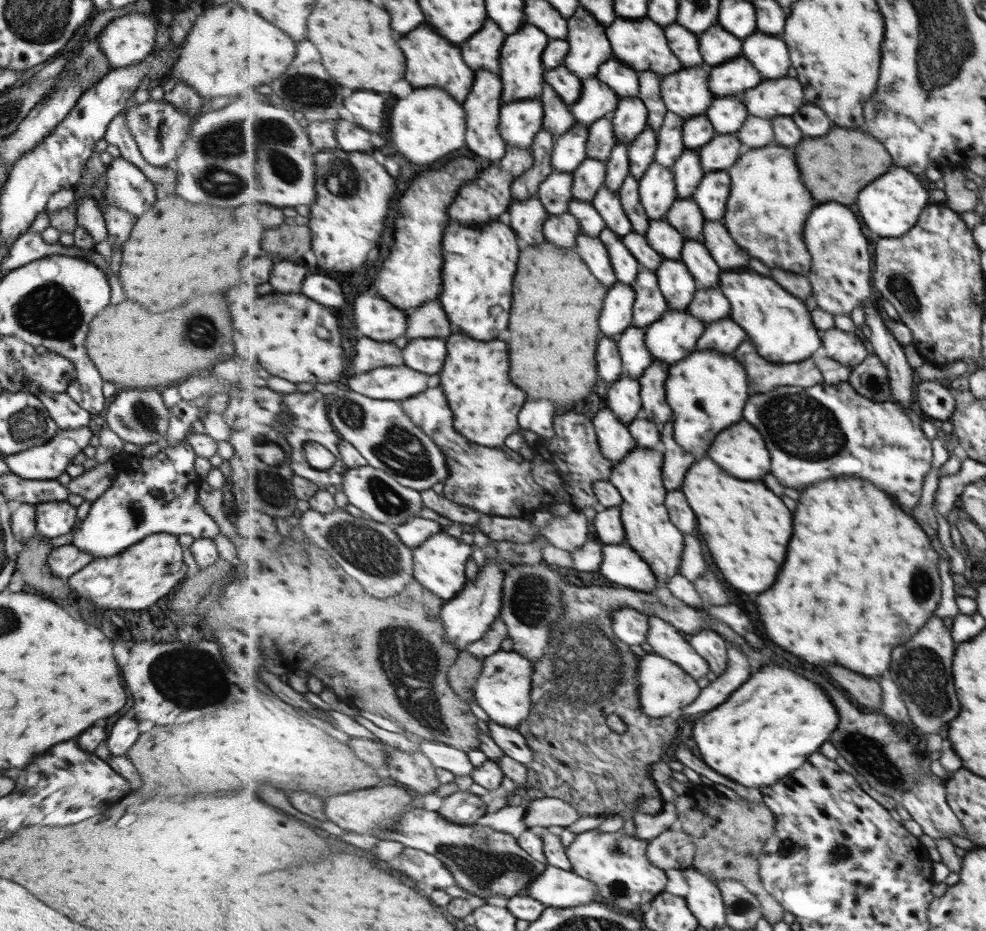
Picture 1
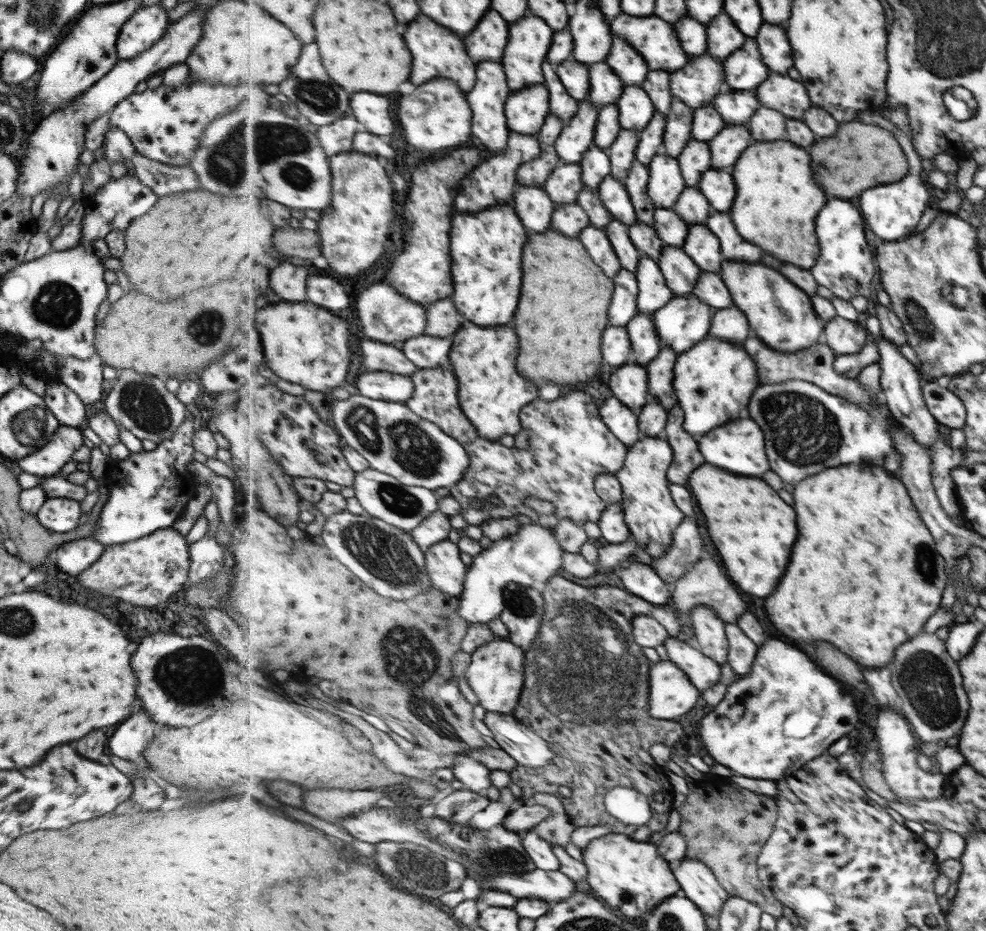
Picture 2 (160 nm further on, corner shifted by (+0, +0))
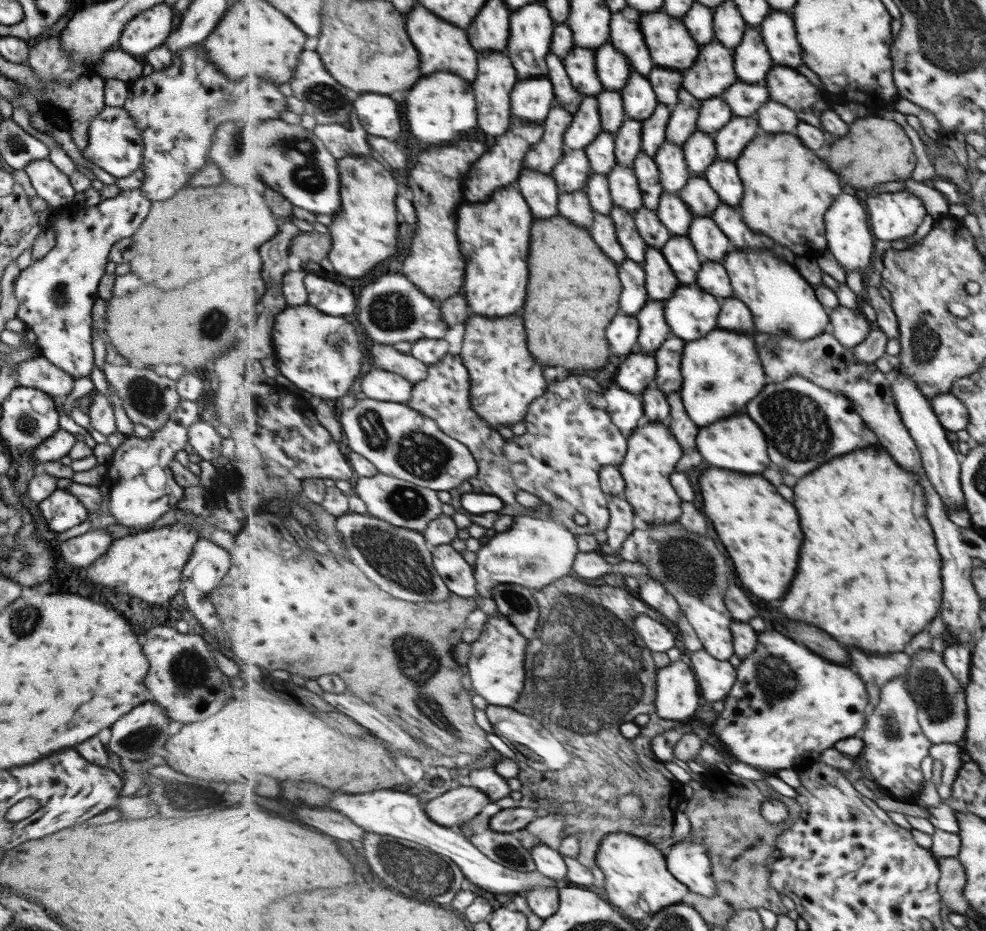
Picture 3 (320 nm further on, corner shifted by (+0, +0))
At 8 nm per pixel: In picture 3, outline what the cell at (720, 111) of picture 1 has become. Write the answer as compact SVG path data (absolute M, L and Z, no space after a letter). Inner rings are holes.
M738 81L722 95L737 117L757 116L758 110L770 100L770 90L765 82L749 84Z

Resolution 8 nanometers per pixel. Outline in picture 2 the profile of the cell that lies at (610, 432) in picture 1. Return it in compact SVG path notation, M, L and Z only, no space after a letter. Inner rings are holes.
M609 397L600 407L602 419L613 434L626 445L633 446L643 435L640 429L639 412L627 406L620 398Z

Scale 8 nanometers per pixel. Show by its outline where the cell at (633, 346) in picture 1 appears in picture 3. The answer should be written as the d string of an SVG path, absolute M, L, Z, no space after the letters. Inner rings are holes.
M649 300L636 315L641 326L638 347L640 352L653 355L673 336L671 326L665 318L665 303L666 301Z

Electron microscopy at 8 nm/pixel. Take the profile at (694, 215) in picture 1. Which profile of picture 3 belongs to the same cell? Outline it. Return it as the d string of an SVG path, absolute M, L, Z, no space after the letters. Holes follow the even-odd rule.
M692 176L679 194L692 210L694 217L709 217L722 204L719 194L704 176Z

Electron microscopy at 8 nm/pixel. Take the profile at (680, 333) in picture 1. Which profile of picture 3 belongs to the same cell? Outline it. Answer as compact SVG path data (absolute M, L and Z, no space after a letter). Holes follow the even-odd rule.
M697 283L681 285L665 303L673 336L694 341L719 328L722 303Z

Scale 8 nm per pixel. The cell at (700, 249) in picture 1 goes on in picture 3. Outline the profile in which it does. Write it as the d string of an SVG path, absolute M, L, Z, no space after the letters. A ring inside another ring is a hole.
M711 216L695 217L688 236L703 260L725 264L727 256L736 251L727 234Z

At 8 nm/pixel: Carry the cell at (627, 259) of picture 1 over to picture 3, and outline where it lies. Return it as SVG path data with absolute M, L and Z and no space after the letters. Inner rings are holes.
M614 205L610 216L615 222L621 246L623 246L628 259L644 264L648 244L637 228L635 218L633 218L634 213L627 212L625 208L621 208L621 205Z

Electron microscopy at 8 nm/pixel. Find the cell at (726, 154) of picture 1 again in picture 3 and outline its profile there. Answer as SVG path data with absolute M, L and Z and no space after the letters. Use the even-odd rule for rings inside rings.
M734 116L714 134L718 158L736 161L760 132L761 128L757 116Z

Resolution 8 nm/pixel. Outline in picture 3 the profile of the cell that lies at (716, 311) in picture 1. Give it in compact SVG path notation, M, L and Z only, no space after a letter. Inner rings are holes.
M704 260L697 284L720 301L734 296L734 286L729 271L723 263Z

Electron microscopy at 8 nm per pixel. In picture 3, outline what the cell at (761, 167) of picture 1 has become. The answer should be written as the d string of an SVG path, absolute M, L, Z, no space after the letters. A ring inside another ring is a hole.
M760 132L736 160L740 177L745 184L745 200L741 201L745 222L761 234L785 244L796 257L815 257L829 250L825 214L835 198L843 192L841 178L811 150L796 134Z

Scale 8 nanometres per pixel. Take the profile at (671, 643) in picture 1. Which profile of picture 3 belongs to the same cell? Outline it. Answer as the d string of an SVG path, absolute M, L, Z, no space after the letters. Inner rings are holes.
M703 647L692 654L685 652L684 657L691 663L696 673L703 698L709 703L725 702L733 686L737 683L737 669L731 662L717 660Z

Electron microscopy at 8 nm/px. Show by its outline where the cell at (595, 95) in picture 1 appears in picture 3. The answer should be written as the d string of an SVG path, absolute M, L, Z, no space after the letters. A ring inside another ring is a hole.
M611 40L596 50L597 72L602 78L604 88L621 91L627 86L632 73L631 63Z

